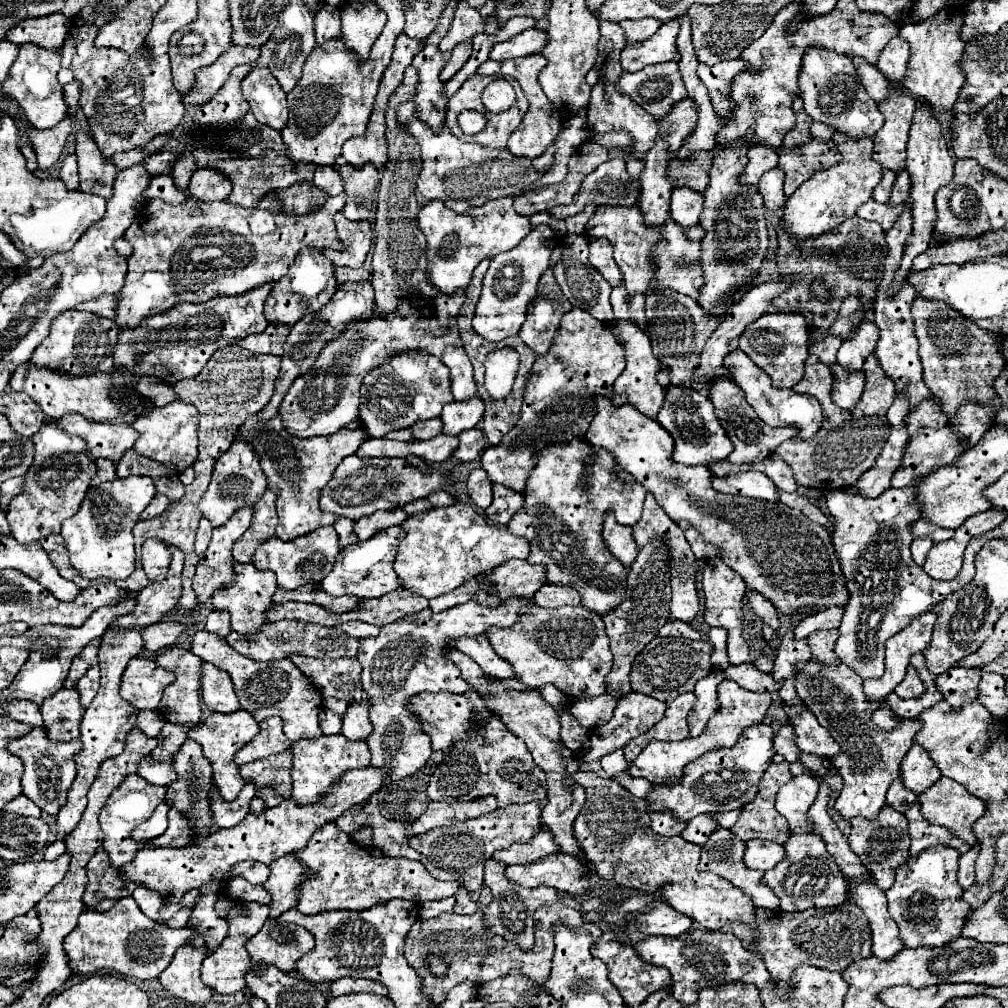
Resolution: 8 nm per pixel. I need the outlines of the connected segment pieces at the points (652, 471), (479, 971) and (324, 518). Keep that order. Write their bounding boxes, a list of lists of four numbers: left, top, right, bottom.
[[586,397,848,619],[404,903,582,1005],[236,415,368,541]]

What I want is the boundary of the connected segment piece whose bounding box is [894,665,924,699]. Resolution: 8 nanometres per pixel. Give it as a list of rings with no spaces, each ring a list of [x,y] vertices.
[[[908,665],[904,681],[902,681],[894,691],[896,691],[896,695],[898,695],[900,699],[918,697],[920,693],[924,693],[924,683],[920,681],[920,677],[918,677],[918,673],[916,673],[916,669],[914,669],[912,665]]]

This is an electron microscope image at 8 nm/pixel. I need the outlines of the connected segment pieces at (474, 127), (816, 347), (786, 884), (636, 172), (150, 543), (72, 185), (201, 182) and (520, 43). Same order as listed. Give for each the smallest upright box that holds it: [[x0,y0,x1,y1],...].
[[458,111,486,135],[810,337,842,365],[762,835,848,911],[624,149,644,179],[142,539,172,581],[60,155,80,191],[192,169,232,201],[490,29,546,61]]

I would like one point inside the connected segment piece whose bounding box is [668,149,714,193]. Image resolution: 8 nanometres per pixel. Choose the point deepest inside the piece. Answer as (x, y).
(694, 174)

